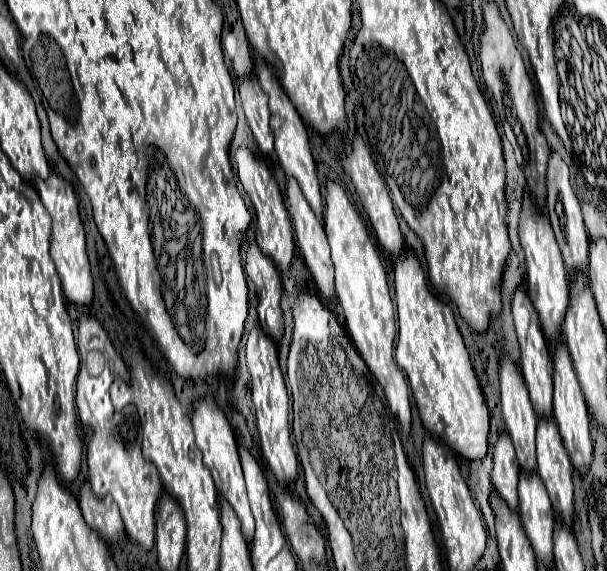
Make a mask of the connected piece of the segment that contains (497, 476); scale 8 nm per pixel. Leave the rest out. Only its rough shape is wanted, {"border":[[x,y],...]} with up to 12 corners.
{"border":[[508,434],[494,446],[492,484],[518,508],[516,452]]}

